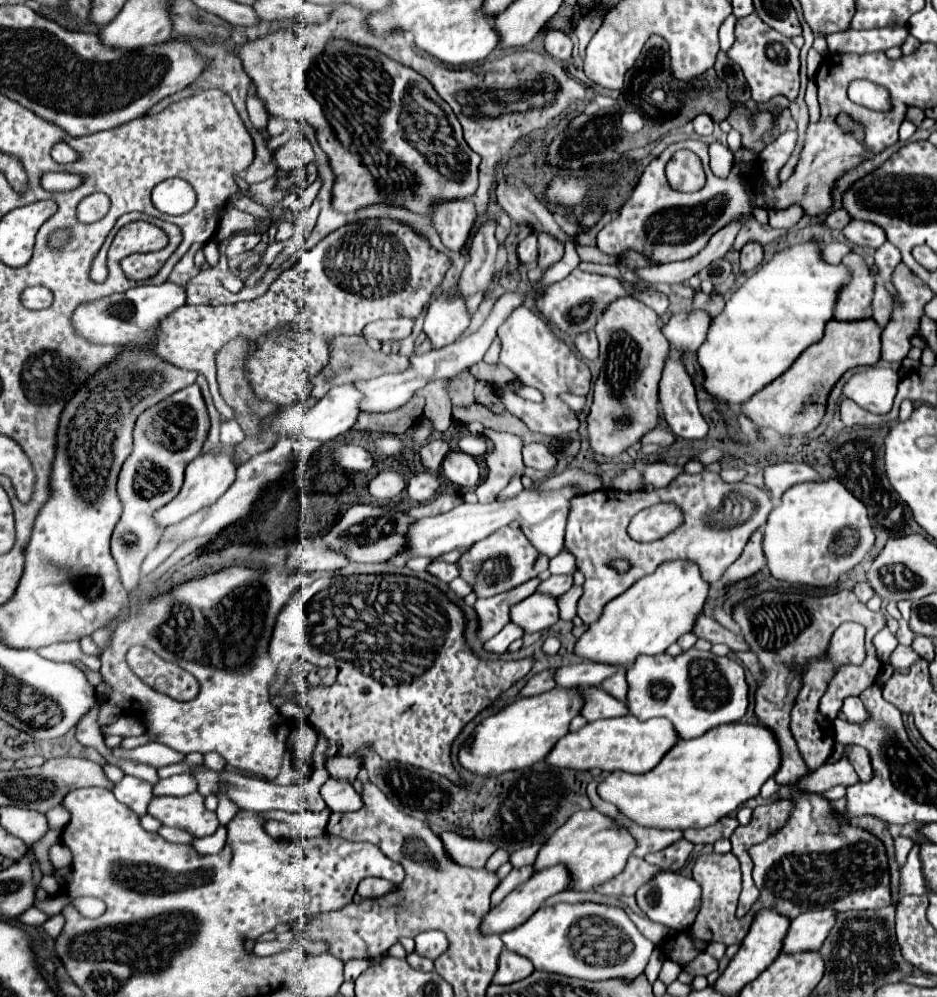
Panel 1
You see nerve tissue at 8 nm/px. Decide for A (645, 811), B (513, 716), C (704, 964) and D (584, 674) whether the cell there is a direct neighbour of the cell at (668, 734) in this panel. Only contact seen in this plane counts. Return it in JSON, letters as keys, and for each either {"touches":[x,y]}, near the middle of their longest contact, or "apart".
{"A":{"touches":[643,772]},"B":{"touches":[554,744]},"C":"apart","D":"apart"}

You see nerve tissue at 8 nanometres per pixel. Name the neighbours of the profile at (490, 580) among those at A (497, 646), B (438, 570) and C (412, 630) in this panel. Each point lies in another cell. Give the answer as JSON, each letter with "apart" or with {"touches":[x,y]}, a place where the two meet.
{"A":"apart","B":{"touches":[458,569]},"C":"apart"}

